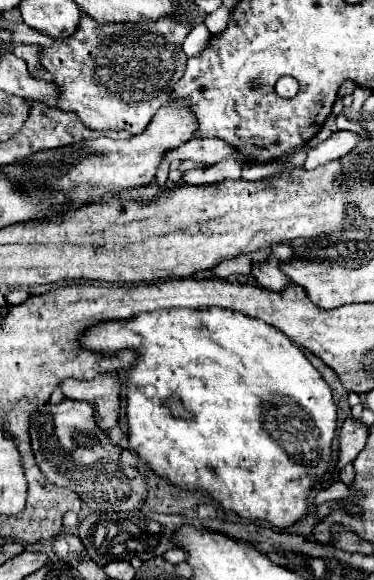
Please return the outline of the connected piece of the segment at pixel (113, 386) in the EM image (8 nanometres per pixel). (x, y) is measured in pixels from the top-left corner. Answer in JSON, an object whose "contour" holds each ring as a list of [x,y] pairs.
{"contour":[[[102,374],[90,382],[68,378],[60,382],[64,398],[92,404],[96,412],[96,424],[104,432],[118,426],[120,414],[120,382],[116,374]]]}

